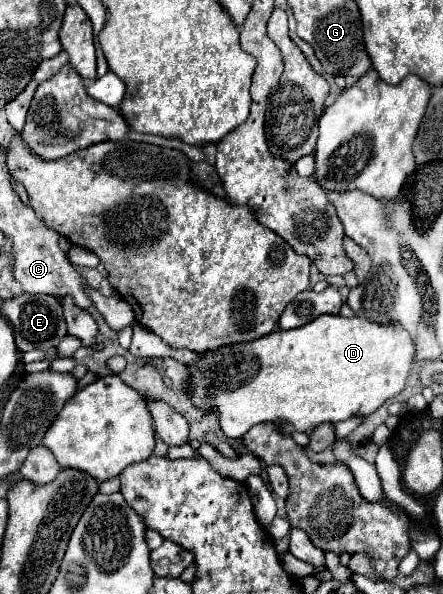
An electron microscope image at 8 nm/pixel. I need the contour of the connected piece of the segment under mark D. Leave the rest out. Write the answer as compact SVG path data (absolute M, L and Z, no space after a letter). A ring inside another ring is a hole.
M320 315L312 323L298 329L278 329L252 343L232 345L232 349L220 349L220 353L204 353L198 365L190 367L190 397L200 407L218 409L222 431L230 439L242 437L258 423L274 423L284 433L308 431L322 421L370 417L378 407L404 389L414 357L416 347L412 337L398 321L378 325L364 317L346 319L340 315Z

